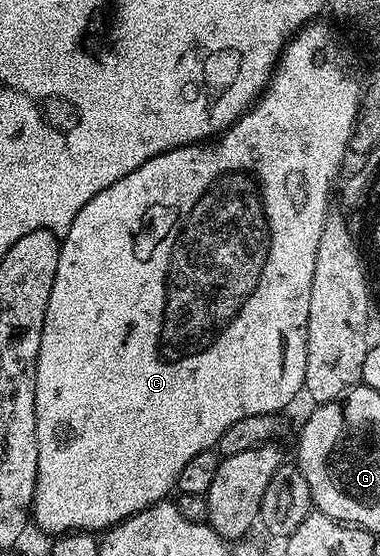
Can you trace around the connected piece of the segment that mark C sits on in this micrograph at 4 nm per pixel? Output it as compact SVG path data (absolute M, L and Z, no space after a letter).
M307 22L286 41L278 63L275 64L273 72L270 73L270 81L262 89L262 95L250 105L247 112L235 120L229 128L218 133L217 136L196 144L185 144L183 148L173 148L167 152L160 152L156 158L148 158L144 166L136 166L132 174L124 174L120 182L112 182L108 190L100 190L96 198L92 198L72 218L68 234L61 237L58 250L58 261L56 262L56 278L52 282L52 294L48 298L48 310L44 314L44 330L40 334L40 354L36 366L36 490L34 491L34 506L32 509L32 520L39 524L46 532L53 534L65 534L67 532L88 532L91 534L105 533L106 529L113 528L122 520L127 520L132 514L136 514L145 508L151 508L153 504L161 504L167 499L171 491L175 491L180 470L196 454L209 452L217 445L220 434L232 426L232 422L240 422L245 416L256 414L278 414L283 410L285 404L294 400L297 392L301 393L304 388L304 366L306 365L306 327L308 326L308 302L312 294L312 270L316 264L316 246L319 242L322 223L326 220L330 204L330 187L334 184L334 175L338 167L343 167L348 156L350 139L354 137L354 125L358 119L358 109L362 103L363 81L360 79L359 69L350 67L351 49L346 49L340 41L334 37L334 32L326 24L319 22Z

